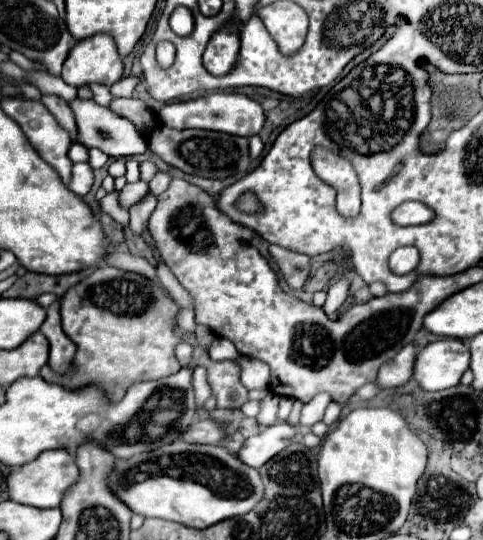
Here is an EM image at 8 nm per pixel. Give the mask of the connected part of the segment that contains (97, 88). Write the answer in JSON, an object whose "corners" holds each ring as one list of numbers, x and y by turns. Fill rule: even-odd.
{"corners":[[93,84,93,86,87,86,89,90,93,90,93,100,101,106,109,106,109,102,113,100,111,92,107,86,101,86,101,84]]}

